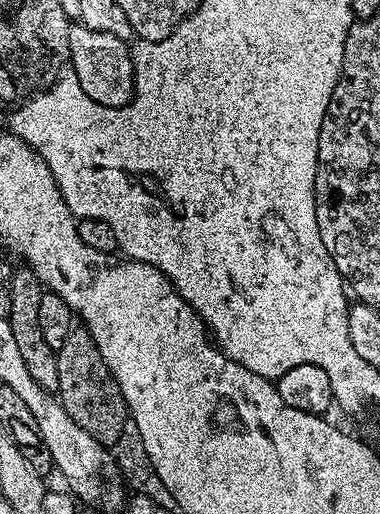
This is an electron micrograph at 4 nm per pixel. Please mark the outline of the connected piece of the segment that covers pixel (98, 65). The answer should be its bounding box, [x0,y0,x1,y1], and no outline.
[69,24,133,109]

